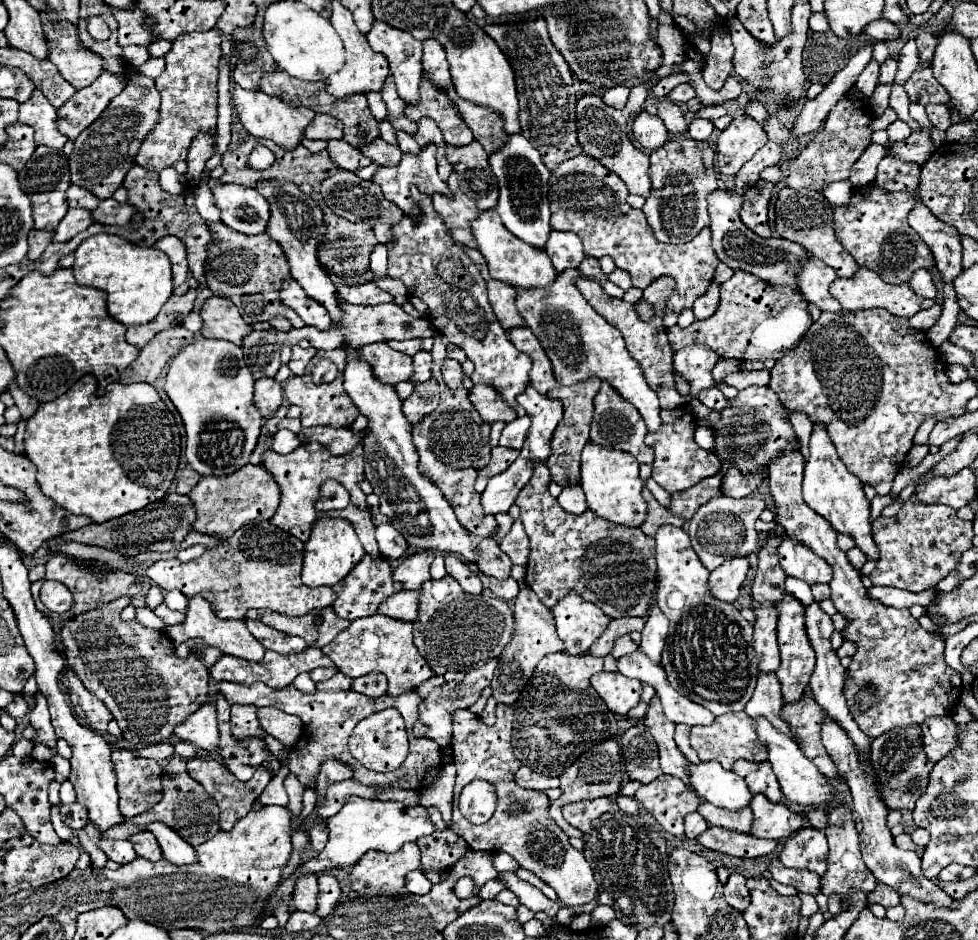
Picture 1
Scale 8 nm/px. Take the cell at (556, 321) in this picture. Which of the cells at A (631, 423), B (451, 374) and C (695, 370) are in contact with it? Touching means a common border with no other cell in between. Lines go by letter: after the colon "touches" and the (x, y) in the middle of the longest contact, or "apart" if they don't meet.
A: touches (629, 403)
B: apart
C: apart

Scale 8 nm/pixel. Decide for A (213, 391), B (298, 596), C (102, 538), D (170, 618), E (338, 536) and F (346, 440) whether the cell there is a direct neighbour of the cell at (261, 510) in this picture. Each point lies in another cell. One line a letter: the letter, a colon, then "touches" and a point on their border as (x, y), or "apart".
A: touches (227, 475)
B: touches (245, 525)
C: touches (194, 510)
D: apart
E: apart
F: apart

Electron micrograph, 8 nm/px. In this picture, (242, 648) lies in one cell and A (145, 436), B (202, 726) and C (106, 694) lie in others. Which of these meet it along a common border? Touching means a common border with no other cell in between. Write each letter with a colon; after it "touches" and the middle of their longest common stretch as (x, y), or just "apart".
A: apart
B: apart
C: touches (169, 638)

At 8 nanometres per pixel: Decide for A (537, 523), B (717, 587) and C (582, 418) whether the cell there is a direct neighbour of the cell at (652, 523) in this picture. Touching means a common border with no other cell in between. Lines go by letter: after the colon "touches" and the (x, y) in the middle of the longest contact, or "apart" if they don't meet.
A: touches (645, 533)
B: apart
C: apart

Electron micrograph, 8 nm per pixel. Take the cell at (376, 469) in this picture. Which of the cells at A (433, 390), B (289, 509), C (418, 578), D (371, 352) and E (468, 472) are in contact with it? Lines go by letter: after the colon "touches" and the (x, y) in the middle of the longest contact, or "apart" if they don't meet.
A: touches (405, 415)
B: touches (363, 461)
C: touches (422, 550)
D: touches (372, 371)
E: touches (437, 486)

